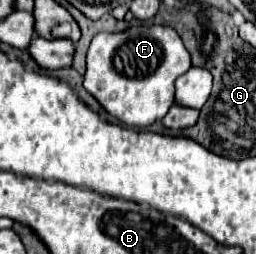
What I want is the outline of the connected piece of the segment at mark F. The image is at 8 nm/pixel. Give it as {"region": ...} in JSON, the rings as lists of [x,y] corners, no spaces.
{"region":[[[133,19],[125,31],[97,33],[87,57],[89,69],[83,87],[129,127],[147,127],[163,119],[175,103],[175,79],[191,67],[191,57],[173,27],[139,19]]]}

